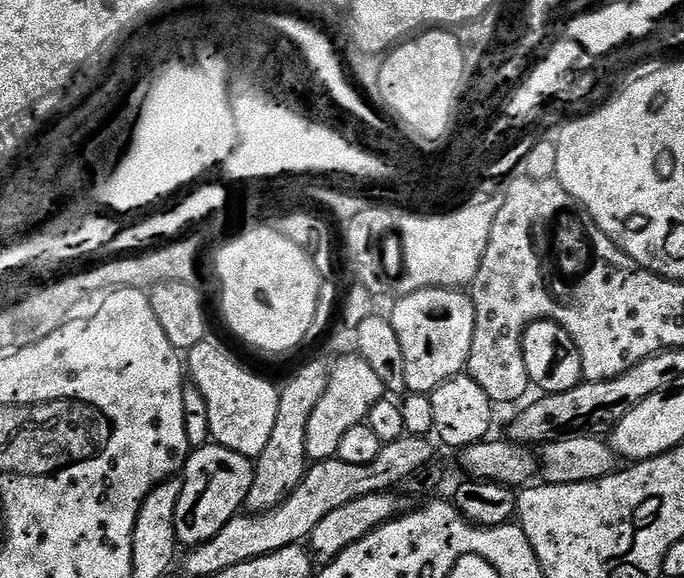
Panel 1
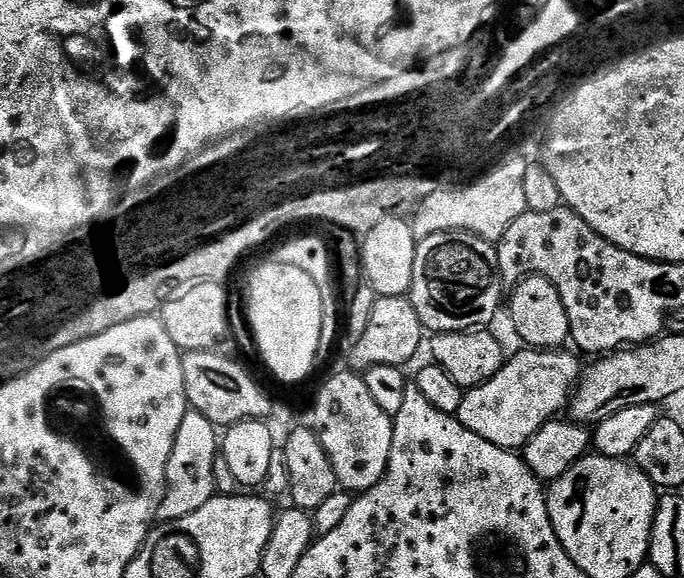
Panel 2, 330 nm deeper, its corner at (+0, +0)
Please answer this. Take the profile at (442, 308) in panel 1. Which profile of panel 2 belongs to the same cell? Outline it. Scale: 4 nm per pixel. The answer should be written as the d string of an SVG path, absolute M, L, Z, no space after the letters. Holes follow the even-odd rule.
M439 232L419 241L414 254L414 278L410 299L422 326L429 333L470 332L484 330L496 316L500 303L505 303L506 285L500 277L496 244L472 232Z

